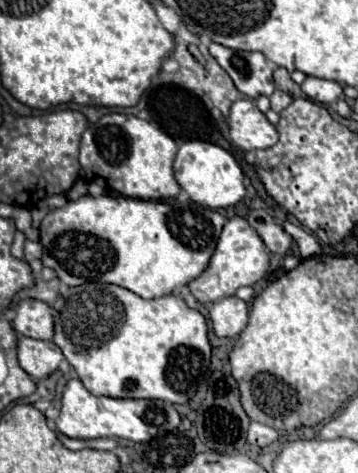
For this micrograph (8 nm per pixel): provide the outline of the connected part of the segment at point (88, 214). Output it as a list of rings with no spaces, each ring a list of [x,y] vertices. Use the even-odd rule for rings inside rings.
[[[85,195],[51,211],[39,225],[39,241],[43,243],[43,265],[51,267],[65,285],[81,285],[87,279],[95,279],[101,283],[121,285],[139,297],[153,299],[171,295],[175,287],[187,285],[207,269],[223,225],[225,217],[221,213],[193,201],[187,203],[187,209],[175,209],[165,201]]]

